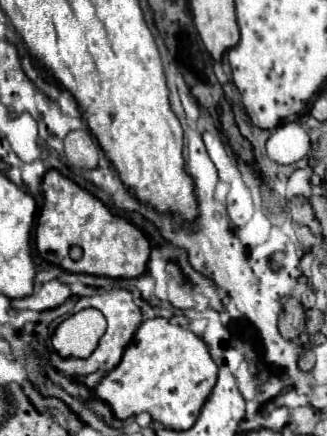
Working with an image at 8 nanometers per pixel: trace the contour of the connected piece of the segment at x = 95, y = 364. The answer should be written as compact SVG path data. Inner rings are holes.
M112 289L112 291L106 291L106 293L92 295L92 297L88 297L88 299L80 299L76 307L78 307L78 311L88 309L88 307L94 307L94 309L102 311L102 315L106 317L108 329L106 329L104 337L102 337L100 343L98 343L98 351L94 351L88 359L76 359L76 357L72 357L72 367L68 367L68 363L66 363L66 361L70 361L70 359L62 359L62 357L56 355L56 353L50 355L50 363L52 363L60 373L64 373L64 375L88 375L88 373L94 373L94 371L100 371L100 369L106 371L106 373L112 371L112 369L120 363L122 351L128 347L128 343L130 343L134 331L136 331L138 325L142 323L142 313L140 313L140 309L136 307L136 303L132 301L132 293L130 293L128 289Z

